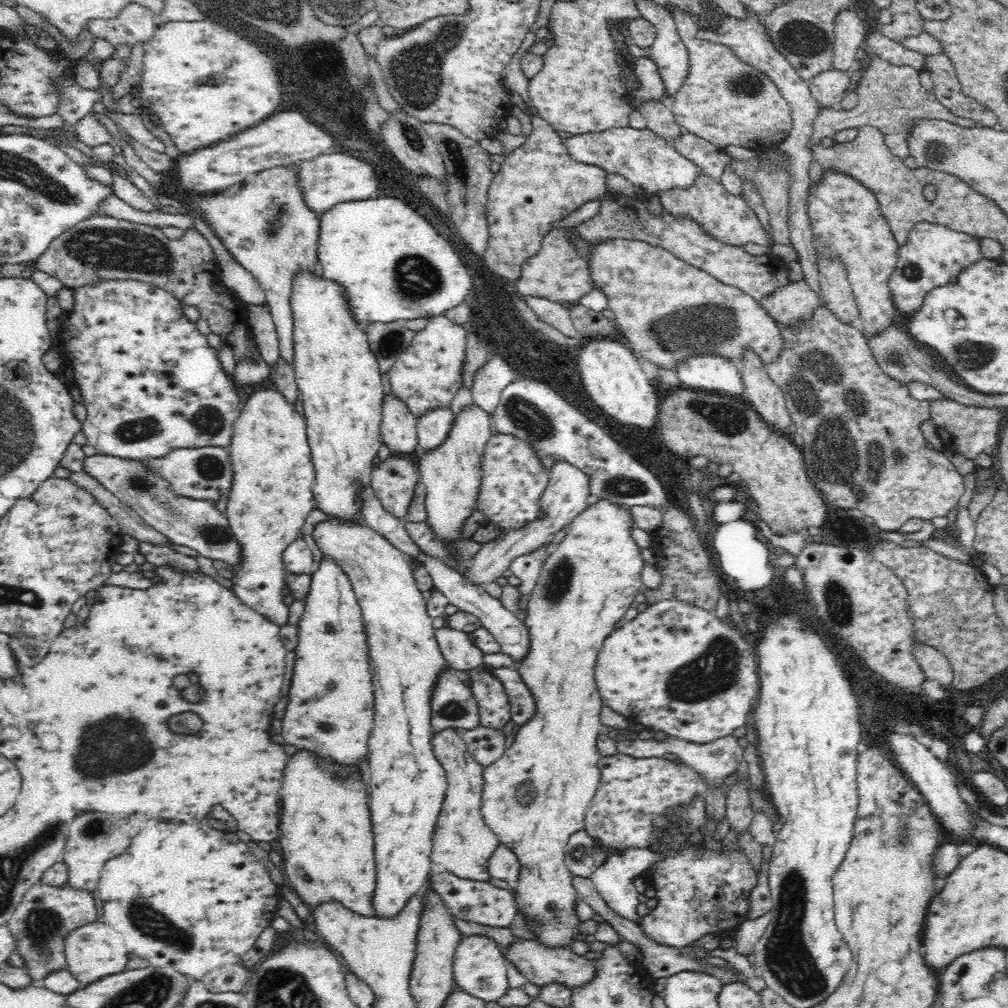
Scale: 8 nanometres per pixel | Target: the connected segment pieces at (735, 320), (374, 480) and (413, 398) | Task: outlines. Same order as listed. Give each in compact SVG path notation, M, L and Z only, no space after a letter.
M612 240L594 248L589 258L595 284L607 296L610 312L616 318L614 325L627 338L628 345L638 358L644 356L660 367L674 369L690 355L704 353L724 356L733 362L741 362L745 353L758 354L766 363L774 362L780 356L782 331L760 304L760 300L688 265L670 252L646 242Z
M392 456L379 460L372 469L371 487L381 500L382 506L392 515L404 520L409 501L418 480L416 458Z
M434 316L428 320L428 326L424 330L417 332L414 339L414 348L408 354L397 356L397 361L388 371L390 382L390 394L394 394L394 398L401 399L405 406L409 408L412 415L423 415L426 411L434 408L442 408L449 406L454 400L456 393L463 386L463 366L466 358L467 330L464 326L456 324L445 316Z

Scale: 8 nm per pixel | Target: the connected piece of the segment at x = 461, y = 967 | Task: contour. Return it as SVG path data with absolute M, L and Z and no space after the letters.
M465 936L457 946L453 960L453 973L458 988L486 1002L496 1002L511 988L508 980L507 960L499 944L482 936Z

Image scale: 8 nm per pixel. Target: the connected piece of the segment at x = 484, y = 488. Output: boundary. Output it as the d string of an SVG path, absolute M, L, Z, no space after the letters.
M494 433L485 444L481 456L481 485L476 509L485 516L488 524L496 524L500 530L525 529L530 521L541 521L545 512L541 508L544 484L549 484L549 472L543 466L541 455L533 450L533 444L521 441L517 436Z

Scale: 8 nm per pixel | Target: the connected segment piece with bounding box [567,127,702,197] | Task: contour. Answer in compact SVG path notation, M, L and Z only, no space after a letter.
M617 128L599 133L569 136L567 147L568 152L575 156L576 161L587 165L596 165L597 168L602 168L606 174L614 173L616 176L622 176L631 184L638 185L644 191L644 194L650 196L659 197L664 192L672 192L672 189L690 189L698 178L698 172L702 173L700 166L694 164L689 158L676 150L670 142L650 129Z

